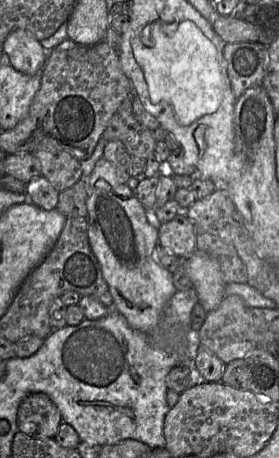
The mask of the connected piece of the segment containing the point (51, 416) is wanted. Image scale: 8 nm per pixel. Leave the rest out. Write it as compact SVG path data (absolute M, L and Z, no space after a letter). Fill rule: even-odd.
M40 392L28 394L17 410L18 430L36 439L54 438L62 421L57 406Z

